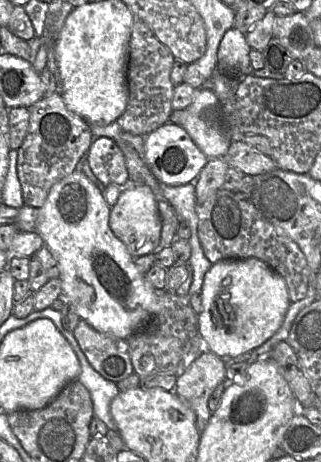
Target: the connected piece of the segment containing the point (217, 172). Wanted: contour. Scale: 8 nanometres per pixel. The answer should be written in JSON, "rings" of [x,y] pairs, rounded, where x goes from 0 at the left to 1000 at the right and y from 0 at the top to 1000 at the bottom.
{"rings":[[[698,342],[648,344],[611,392],[592,394],[607,403],[614,442],[636,439],[676,411],[692,407],[698,383],[713,361]]]}

